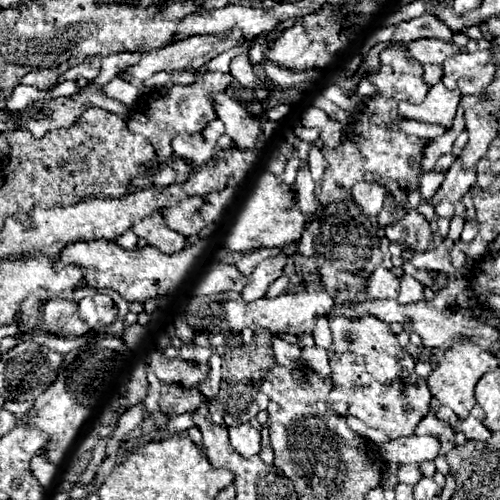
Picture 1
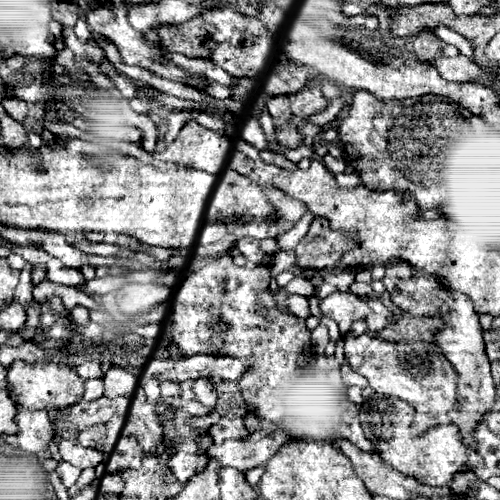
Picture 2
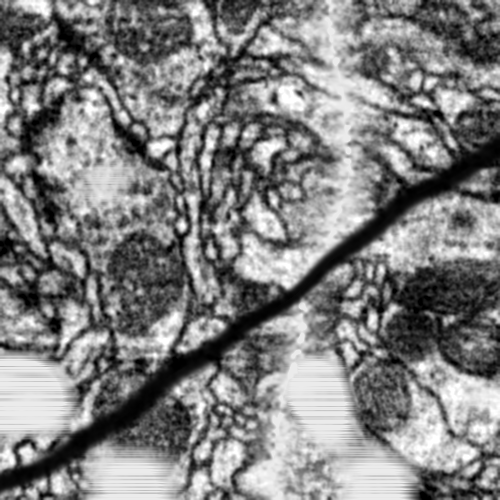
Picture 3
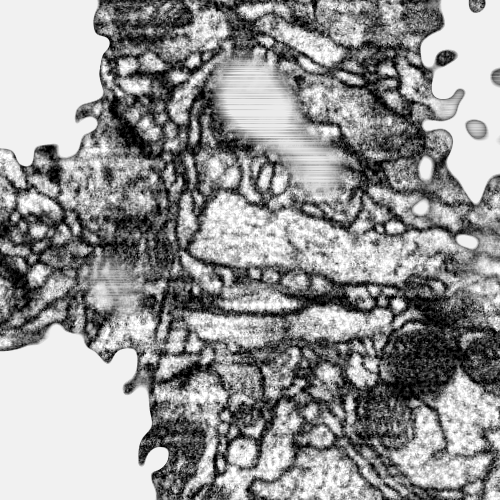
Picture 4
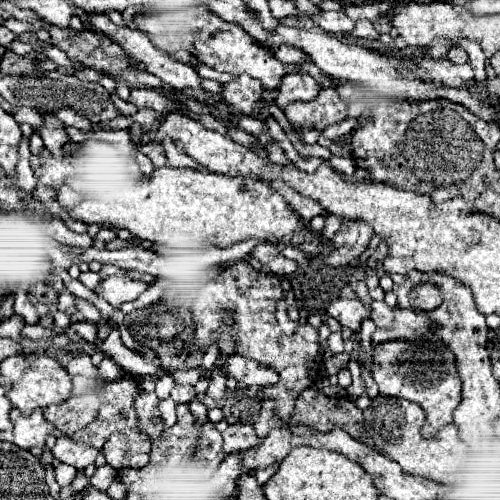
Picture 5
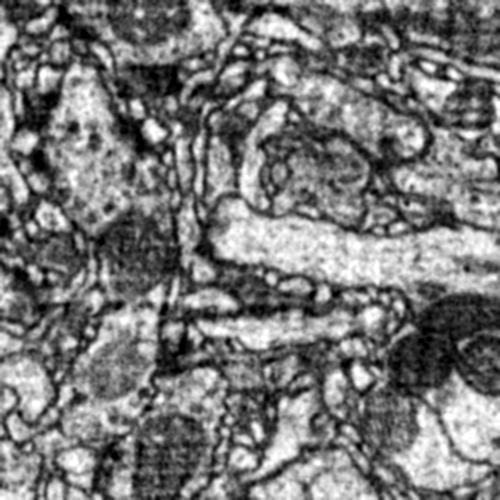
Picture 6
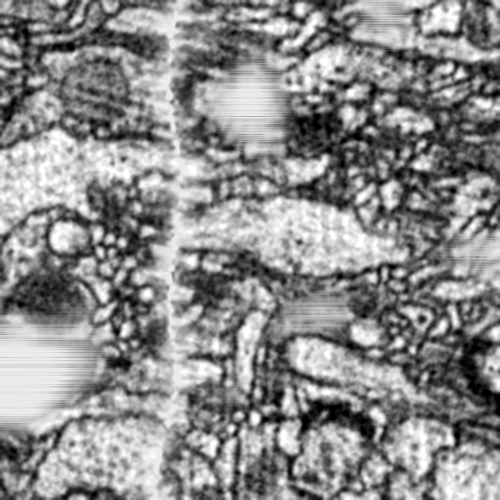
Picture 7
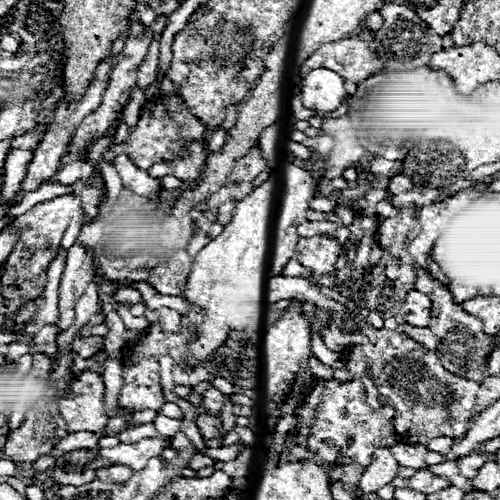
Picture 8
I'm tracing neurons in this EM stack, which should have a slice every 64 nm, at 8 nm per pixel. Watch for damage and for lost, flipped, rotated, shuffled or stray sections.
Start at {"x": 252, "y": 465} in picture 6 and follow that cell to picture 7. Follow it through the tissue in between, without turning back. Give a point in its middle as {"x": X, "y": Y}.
{"x": 204, "y": 444}

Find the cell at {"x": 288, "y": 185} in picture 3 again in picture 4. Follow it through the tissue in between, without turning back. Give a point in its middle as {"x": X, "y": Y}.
{"x": 282, "y": 175}

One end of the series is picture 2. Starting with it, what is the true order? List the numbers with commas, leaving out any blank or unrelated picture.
2, 5, 7, 8, 1, 4, 6, 3

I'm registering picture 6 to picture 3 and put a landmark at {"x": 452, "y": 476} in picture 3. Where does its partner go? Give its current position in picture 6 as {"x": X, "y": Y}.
{"x": 458, "y": 494}

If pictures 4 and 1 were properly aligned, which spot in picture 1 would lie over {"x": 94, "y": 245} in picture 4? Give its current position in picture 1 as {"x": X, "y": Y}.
{"x": 391, "y": 235}

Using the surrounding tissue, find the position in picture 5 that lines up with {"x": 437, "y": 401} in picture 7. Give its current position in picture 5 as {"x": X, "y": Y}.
{"x": 28, "y": 335}

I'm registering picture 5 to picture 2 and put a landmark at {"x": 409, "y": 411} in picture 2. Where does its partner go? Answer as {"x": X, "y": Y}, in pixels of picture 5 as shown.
{"x": 416, "y": 414}

